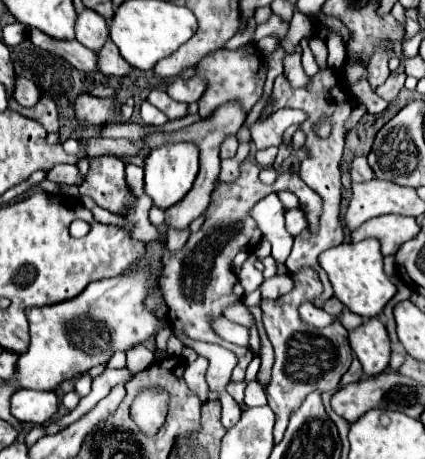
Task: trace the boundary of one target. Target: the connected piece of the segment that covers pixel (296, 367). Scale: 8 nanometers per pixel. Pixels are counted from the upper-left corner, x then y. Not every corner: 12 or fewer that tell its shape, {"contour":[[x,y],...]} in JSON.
{"contour":[[315,271],[263,301],[275,363],[267,385],[277,421],[313,391],[333,391],[351,365],[347,333],[303,333],[297,305],[321,293]]}

